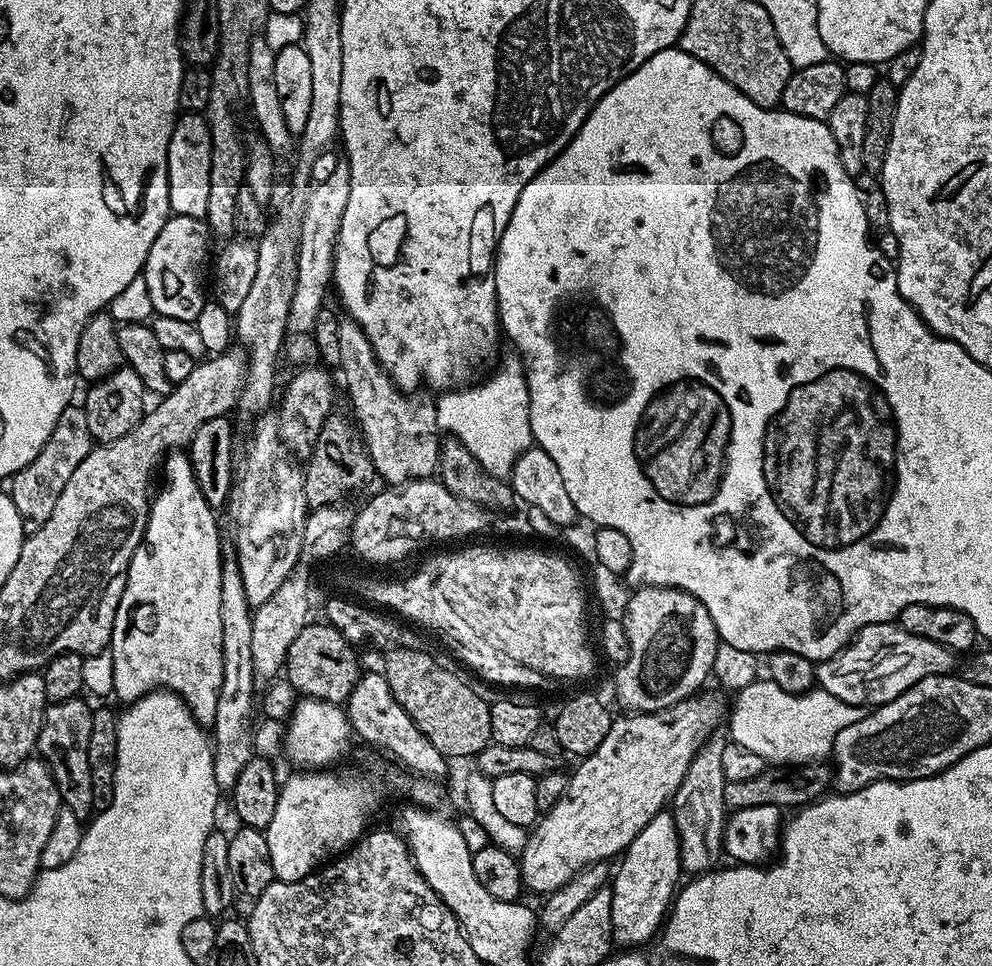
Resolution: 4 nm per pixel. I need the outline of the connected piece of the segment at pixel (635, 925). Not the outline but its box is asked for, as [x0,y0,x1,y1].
[610,810,681,946]

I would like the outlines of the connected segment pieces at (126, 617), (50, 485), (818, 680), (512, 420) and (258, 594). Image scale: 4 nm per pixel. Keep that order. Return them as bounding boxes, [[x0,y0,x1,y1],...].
[[110,450,222,726],[11,402,93,533],[815,623,958,706],[435,354,534,478],[226,414,310,606]]

